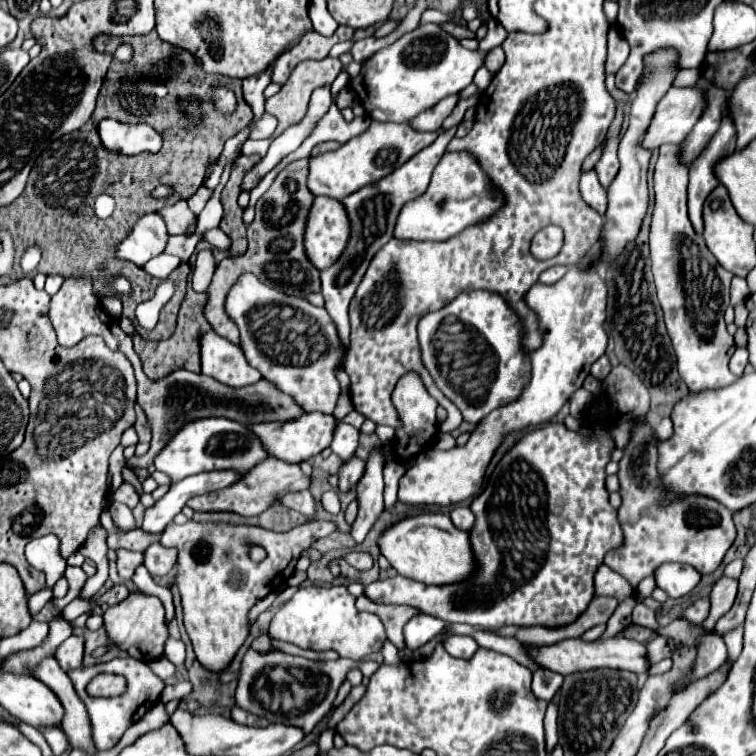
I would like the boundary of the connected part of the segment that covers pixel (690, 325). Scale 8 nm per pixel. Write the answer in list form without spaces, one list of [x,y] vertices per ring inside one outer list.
[[[665,143],[659,147],[659,159],[655,165],[655,175],[653,175],[655,207],[651,215],[649,245],[651,245],[651,261],[653,261],[657,297],[659,297],[663,315],[665,315],[667,333],[671,337],[671,343],[677,355],[679,375],[687,383],[689,391],[703,391],[703,389],[725,387],[737,379],[727,367],[735,351],[735,341],[733,341],[733,335],[727,333],[727,327],[723,321],[723,313],[729,307],[729,285],[735,275],[731,271],[725,271],[717,263],[713,253],[707,249],[703,237],[699,237],[693,231],[693,225],[689,223],[689,217],[687,217],[687,179],[689,177],[687,177],[687,167],[683,167],[677,161],[677,155],[679,155],[677,145]]]

